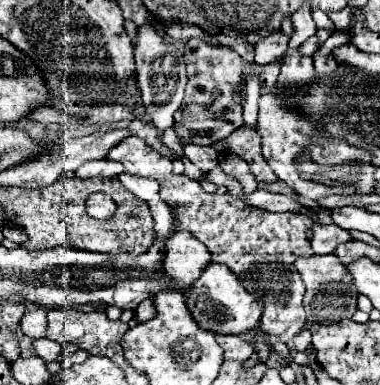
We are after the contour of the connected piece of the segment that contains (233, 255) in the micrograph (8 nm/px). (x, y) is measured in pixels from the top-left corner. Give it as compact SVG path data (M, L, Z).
M130 136L114 146L108 152L108 158L120 162L126 172L158 180L160 198L172 208L178 220L178 230L188 230L194 238L198 238L210 250L212 262L228 266L254 298L264 300L264 312L258 324L264 334L290 342L304 328L304 282L294 268L294 260L300 252L312 252L304 234L306 228L312 228L314 224L308 216L254 208L228 192L206 194L198 180L190 180L184 174L172 174L172 162L136 136Z

